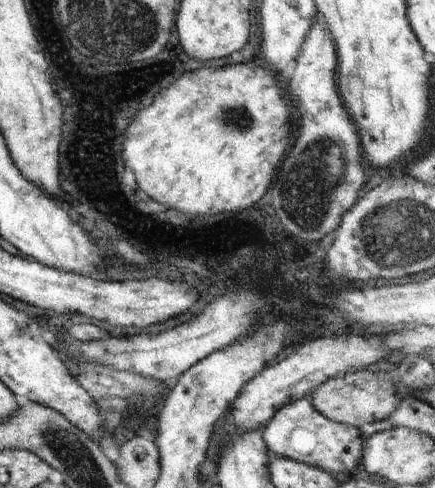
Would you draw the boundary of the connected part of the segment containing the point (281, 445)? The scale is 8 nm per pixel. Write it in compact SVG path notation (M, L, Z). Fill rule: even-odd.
M296 399L274 414L264 425L264 442L276 458L289 458L326 472L356 472L362 458L364 436L357 427L328 420L312 406L309 399Z

